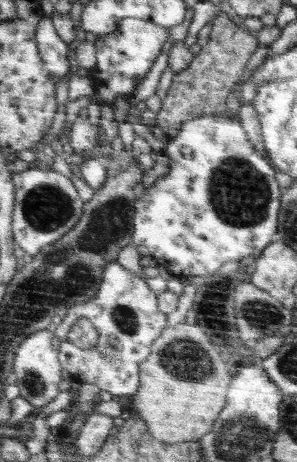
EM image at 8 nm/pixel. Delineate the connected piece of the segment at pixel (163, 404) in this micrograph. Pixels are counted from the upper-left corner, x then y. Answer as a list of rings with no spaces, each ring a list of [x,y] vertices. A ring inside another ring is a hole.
[[[186,321],[165,327],[151,343],[149,356],[139,363],[140,388],[132,397],[132,413],[148,424],[148,429],[156,440],[166,444],[180,444],[199,440],[211,432],[213,422],[224,411],[225,390],[229,386],[231,374],[223,364],[219,352],[209,342],[199,326],[191,326]]]

